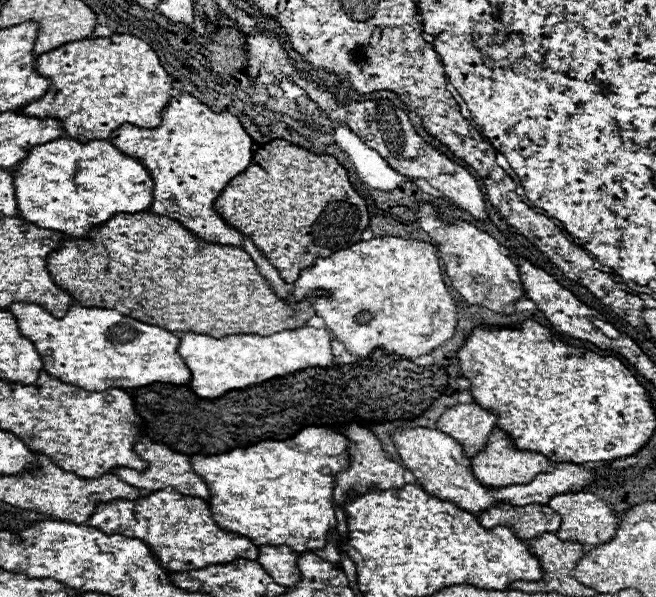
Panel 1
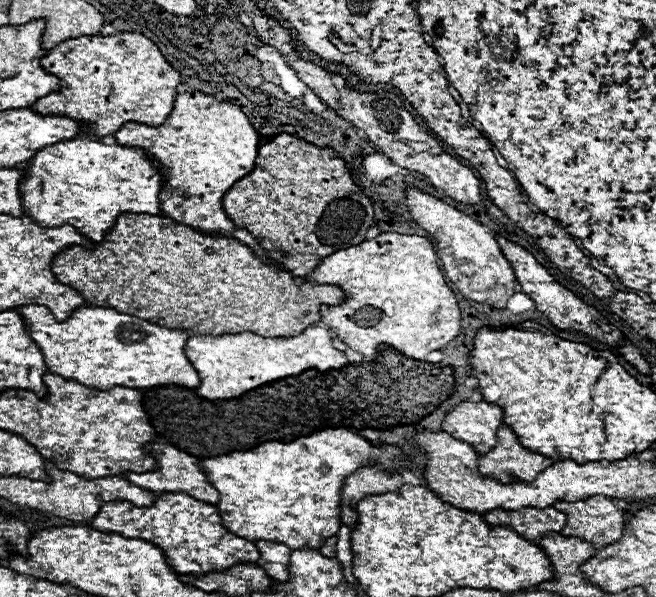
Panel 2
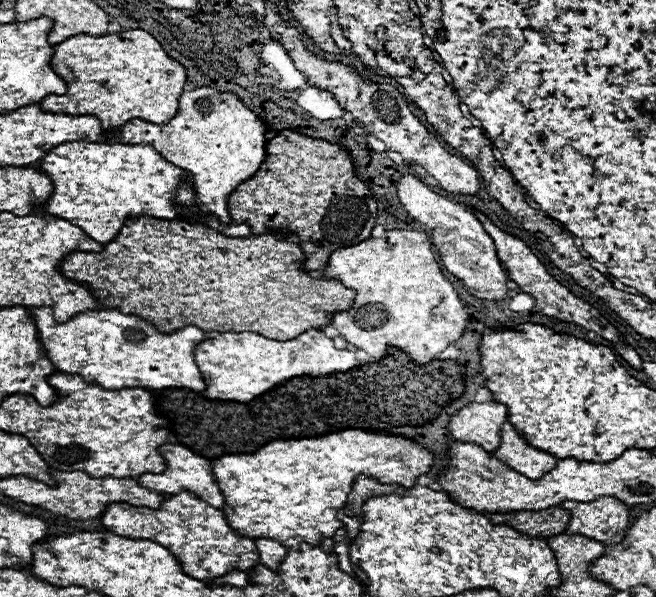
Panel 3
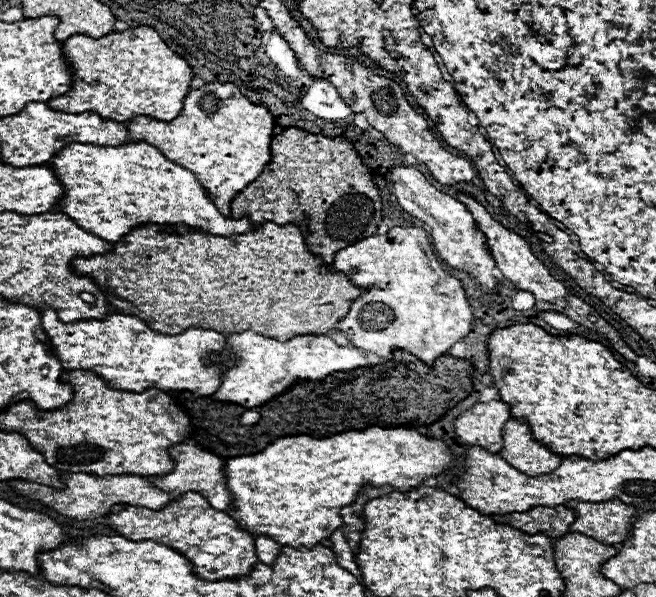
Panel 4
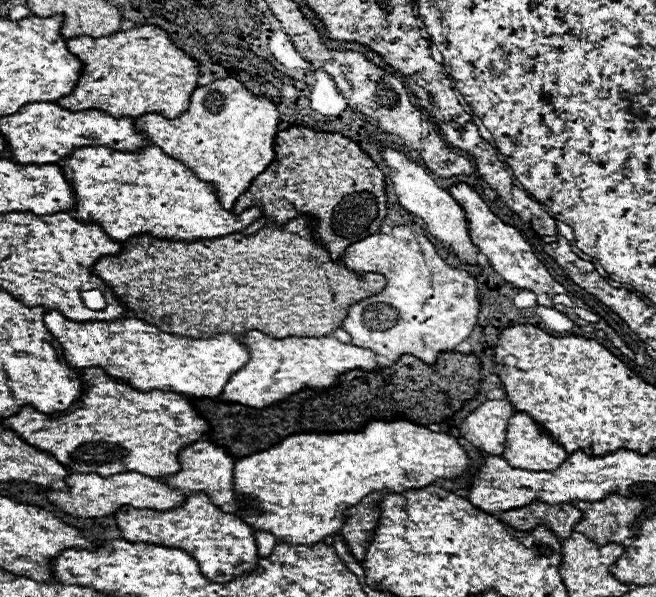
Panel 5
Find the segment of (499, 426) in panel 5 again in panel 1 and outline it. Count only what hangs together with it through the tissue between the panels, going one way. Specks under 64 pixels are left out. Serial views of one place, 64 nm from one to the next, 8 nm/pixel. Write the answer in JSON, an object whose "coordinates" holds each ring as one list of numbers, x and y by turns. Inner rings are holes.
{"coordinates":[[458,404,446,410,436,422,436,430,452,436,468,458,480,452,496,428,496,414,480,408,478,404]]}

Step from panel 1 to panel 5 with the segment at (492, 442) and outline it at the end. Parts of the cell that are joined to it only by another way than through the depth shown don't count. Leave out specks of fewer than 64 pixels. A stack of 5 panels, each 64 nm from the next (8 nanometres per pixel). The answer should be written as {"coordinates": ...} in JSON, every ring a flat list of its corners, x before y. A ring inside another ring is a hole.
{"coordinates":[[516,412,512,420,508,420,502,458,512,468,552,472,564,462,564,458,568,458,568,452,554,444,526,412]]}

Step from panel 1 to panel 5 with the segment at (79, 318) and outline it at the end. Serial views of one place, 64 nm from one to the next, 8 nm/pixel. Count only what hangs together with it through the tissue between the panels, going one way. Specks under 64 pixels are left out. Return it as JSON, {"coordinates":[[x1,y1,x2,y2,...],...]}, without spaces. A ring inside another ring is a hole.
{"coordinates":[[50,310,44,314,44,324,50,330,50,334,56,338,56,342,62,346,62,354,68,366,72,368,102,368,112,380,122,380,130,384,138,392,150,392,150,390,168,390,176,394,188,394,188,396,212,396,216,398,232,372,240,370,246,360,248,352,242,344,236,342,232,334,216,334,208,338,190,338,190,336,178,336,158,330,152,324,146,324,138,318,118,318,110,322,72,322,66,320,60,312]]}

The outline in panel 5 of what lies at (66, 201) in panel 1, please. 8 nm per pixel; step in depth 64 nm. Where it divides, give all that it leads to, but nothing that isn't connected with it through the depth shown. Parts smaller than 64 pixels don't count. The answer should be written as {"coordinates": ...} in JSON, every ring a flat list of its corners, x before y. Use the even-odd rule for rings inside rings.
{"coordinates":[[82,146,76,148,70,156,62,158,58,162,64,174,64,178,72,184,72,190,76,192,76,202,70,208,72,216,80,222,94,222,102,226,102,230,112,240,128,240,138,234,150,234,152,238,172,238,182,242,192,240,204,240,204,238,222,238,232,232,240,232,252,224,260,216,258,208,250,208,248,212,242,212,240,216,230,216,230,212,224,212,224,208,218,204,218,198,214,194,214,188,194,176,184,164,178,160,166,156,158,146,144,146,138,152,116,152,112,148,92,148]]}

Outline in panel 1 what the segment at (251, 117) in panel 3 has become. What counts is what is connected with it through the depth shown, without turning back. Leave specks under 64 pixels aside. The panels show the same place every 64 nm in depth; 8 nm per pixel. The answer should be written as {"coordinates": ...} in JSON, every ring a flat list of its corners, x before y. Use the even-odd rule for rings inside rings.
{"coordinates":[[190,94,170,98,162,112,162,122,154,130,120,126,110,134,110,142,122,152,144,164,154,180,150,210,178,220,194,236,222,246,244,248,242,234,228,228,214,212,214,202,224,186,244,172,254,156,254,142,240,120,230,114,214,114]]}

